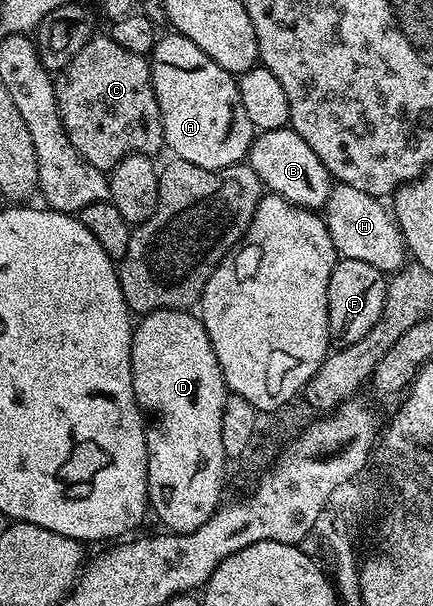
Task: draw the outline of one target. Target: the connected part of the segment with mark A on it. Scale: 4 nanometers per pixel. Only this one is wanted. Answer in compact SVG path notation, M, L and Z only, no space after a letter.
M173 31L167 34L155 40L154 50L148 54L150 82L160 107L165 148L170 148L177 160L205 169L243 164L249 158L256 130L240 103L235 74L208 59L192 39Z

